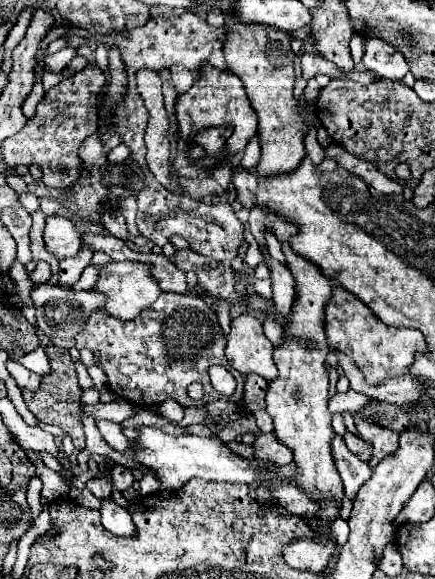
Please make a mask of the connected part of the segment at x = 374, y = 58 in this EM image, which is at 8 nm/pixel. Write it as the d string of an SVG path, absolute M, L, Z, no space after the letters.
M376 37L366 39L366 51L364 51L362 63L374 75L386 77L386 79L402 81L404 75L410 73L410 65L406 57L394 45Z

